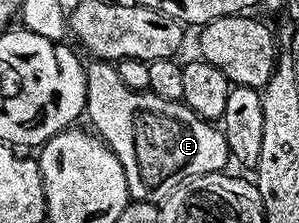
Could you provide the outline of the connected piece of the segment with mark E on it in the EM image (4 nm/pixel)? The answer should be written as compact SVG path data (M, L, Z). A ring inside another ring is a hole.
M93 60L85 69L85 77L87 78L87 102L85 103L84 115L87 117L87 120L89 116L90 122L93 123L91 125L92 131L101 137L101 141L112 150L115 158L119 158L119 166L123 166L123 174L127 178L127 190L129 191L130 201L139 204L160 205L161 201L166 200L184 180L189 180L193 176L202 176L208 172L222 171L226 167L225 163L230 163L231 157L229 155L229 147L225 141L224 131L216 123L204 120L199 114L195 114L184 102L180 100L168 100L148 90L137 91L135 89L129 89L124 84L116 67L112 63L104 60Z

